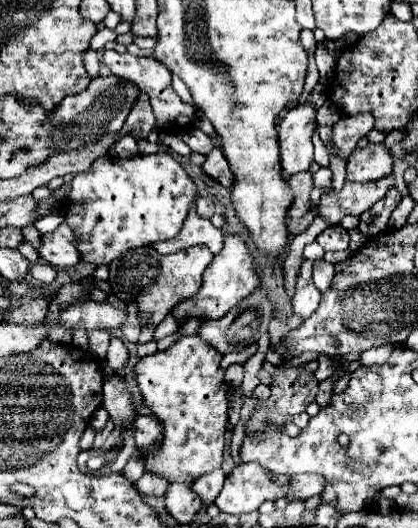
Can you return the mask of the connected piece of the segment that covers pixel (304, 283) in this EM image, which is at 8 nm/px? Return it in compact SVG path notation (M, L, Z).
M312 261L302 263L302 269L296 279L296 295L292 299L294 313L296 313L296 317L302 317L302 319L306 319L308 315L312 315L318 309L320 295L322 295L310 279L310 265L314 265L314 263Z

